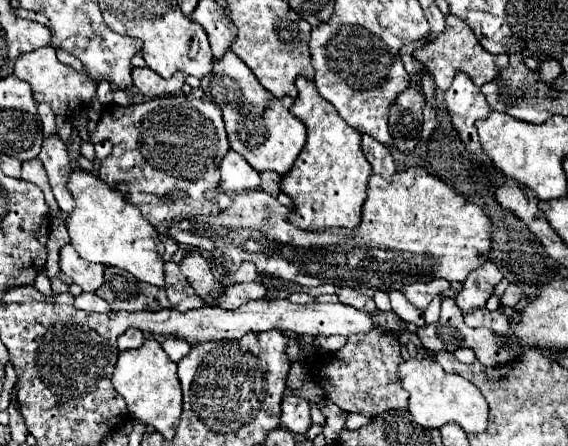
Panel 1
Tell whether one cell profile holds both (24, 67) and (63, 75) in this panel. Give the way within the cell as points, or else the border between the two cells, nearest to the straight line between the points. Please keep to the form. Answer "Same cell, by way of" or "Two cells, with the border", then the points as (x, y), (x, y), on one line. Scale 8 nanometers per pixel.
Same cell, by way of (44, 62)

